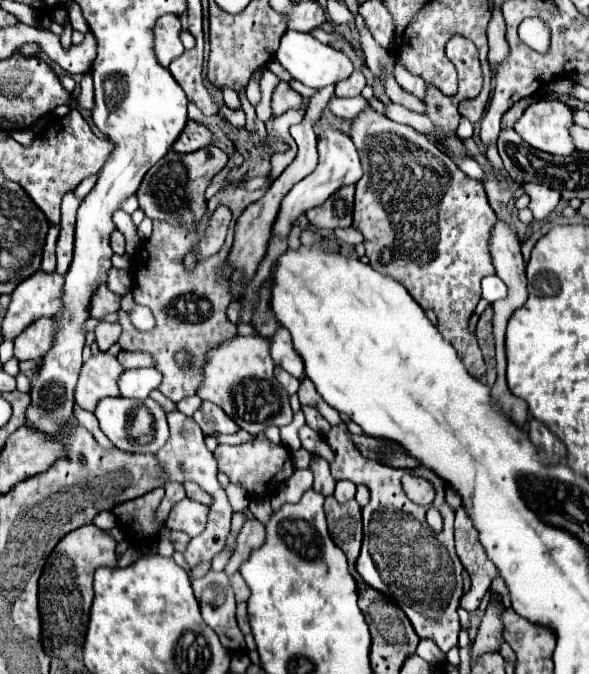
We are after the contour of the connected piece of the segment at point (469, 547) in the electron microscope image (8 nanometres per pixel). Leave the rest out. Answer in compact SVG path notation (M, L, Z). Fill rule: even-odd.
M465 506L455 512L455 546L463 568L471 576L471 588L461 598L461 606L467 612L475 612L483 596L489 592L493 578L499 576L499 570L491 564L491 560L487 560L485 548L479 542L479 530L471 524Z

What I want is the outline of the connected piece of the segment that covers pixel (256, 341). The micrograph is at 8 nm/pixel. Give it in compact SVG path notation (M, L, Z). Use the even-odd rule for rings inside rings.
M235 336L205 354L203 382L197 396L221 406L223 412L231 416L235 424L239 424L239 428L253 436L261 434L267 426L285 426L293 420L293 412L289 408L289 394L275 380L273 368L275 364L269 356L267 338Z

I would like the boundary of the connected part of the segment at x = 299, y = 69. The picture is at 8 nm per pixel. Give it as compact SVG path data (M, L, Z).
M287 30L281 36L281 44L275 52L275 60L279 60L279 64L295 80L303 82L309 88L323 88L323 86L329 86L329 84L337 84L339 80L349 78L351 72L353 72L353 64L343 52L339 52L339 50L327 46L327 44L321 44L311 34L303 34L303 32L295 32L295 30Z

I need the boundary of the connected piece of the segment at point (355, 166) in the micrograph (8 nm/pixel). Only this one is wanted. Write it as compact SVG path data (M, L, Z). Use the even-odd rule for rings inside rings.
M327 130L325 136L319 138L319 164L317 164L317 168L315 168L309 176L305 176L301 182L297 182L297 184L289 190L289 194L283 198L283 202L281 202L281 210L279 210L279 216L277 216L275 226L273 226L273 234L275 234L273 238L275 238L275 240L269 240L267 254L265 254L263 262L259 264L259 270L257 270L257 274L255 274L255 278L253 278L253 282L251 282L251 286L247 288L245 302L241 300L241 304L243 304L241 322L249 322L249 320L251 320L251 310L253 310L255 304L257 304L257 296L255 296L257 288L261 286L263 280L267 280L267 278L271 276L271 268L273 268L273 264L275 264L275 258L287 250L285 236L289 234L291 224L293 224L301 214L305 214L309 208L323 204L323 202L325 202L327 198L331 198L339 188L349 186L349 184L355 184L355 182L361 178L361 174L363 174L363 172L361 172L361 162L359 162L359 156L357 156L357 152L355 152L355 146L353 146L351 138L349 138L347 134L343 134L343 132Z

